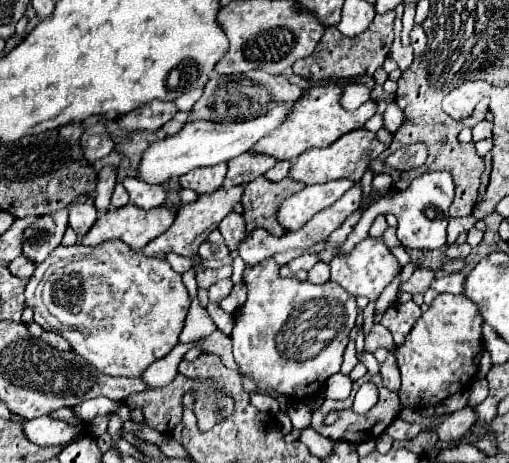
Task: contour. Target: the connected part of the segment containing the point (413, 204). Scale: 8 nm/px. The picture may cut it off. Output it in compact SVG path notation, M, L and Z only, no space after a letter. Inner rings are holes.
M438 171L438 173L424 173L422 177L414 179L406 191L400 191L387 199L376 199L360 217L358 225L352 229L346 243L340 247L338 255L348 253L356 243L360 243L364 237L368 237L368 229L372 221L383 213L394 213L398 217L398 239L406 249L440 249L446 245L446 227L448 227L448 207L454 197L454 181L450 173Z

